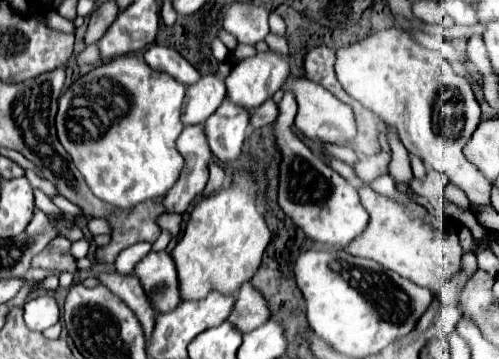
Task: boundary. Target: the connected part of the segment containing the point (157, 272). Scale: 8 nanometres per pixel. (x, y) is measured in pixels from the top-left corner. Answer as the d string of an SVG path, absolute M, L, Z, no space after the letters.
M148 252L134 266L134 274L156 312L172 312L180 304L176 268L168 252Z

